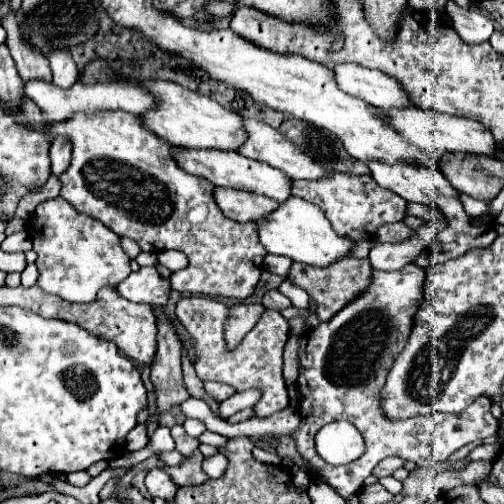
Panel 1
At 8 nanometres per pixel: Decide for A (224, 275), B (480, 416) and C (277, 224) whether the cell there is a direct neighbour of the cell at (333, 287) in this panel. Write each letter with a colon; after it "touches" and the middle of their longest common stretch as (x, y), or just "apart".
A: apart
B: touches (351, 301)
C: touches (317, 266)

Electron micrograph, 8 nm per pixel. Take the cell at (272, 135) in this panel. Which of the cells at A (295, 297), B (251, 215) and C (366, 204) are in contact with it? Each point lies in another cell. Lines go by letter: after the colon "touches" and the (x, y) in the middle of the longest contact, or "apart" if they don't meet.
A: apart
B: apart
C: touches (314, 180)

